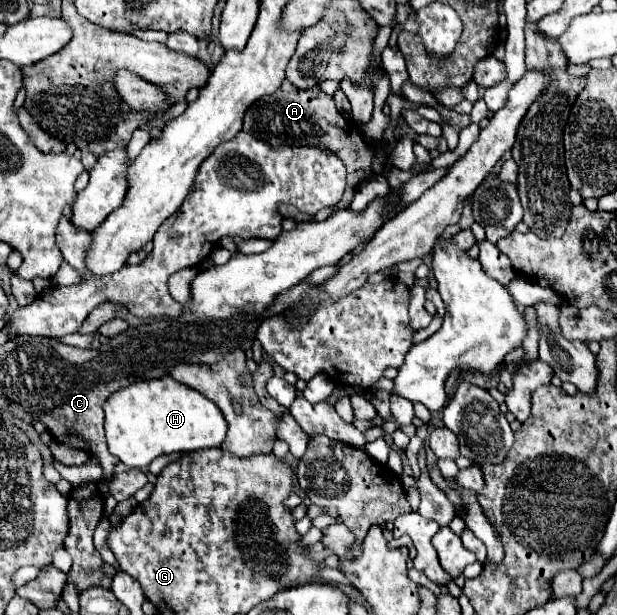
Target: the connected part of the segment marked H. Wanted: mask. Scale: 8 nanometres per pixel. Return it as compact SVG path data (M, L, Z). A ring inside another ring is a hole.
M170 375L116 391L106 401L104 413L108 449L130 469L146 469L152 459L168 453L220 447L228 431L228 423L214 401Z

